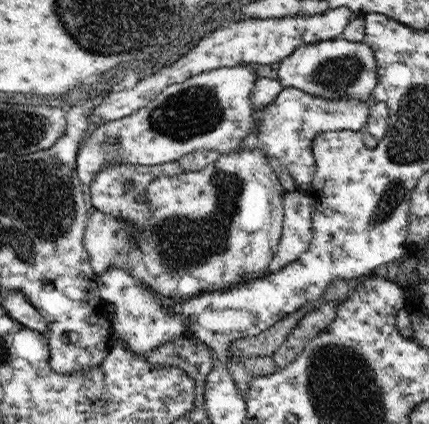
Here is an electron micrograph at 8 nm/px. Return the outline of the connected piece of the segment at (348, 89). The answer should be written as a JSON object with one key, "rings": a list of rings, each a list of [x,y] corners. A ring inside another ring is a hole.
{"rings":[[[341,36],[336,39],[314,42],[312,45],[298,46],[290,56],[282,59],[277,80],[283,87],[299,89],[314,97],[370,103],[375,98],[375,88],[378,84],[377,63],[368,43],[352,42]]]}

